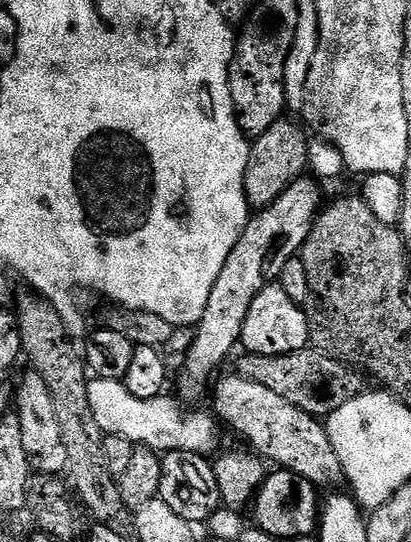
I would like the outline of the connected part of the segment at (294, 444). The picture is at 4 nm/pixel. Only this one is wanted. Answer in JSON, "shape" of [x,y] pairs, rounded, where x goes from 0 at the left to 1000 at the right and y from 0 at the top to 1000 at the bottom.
{"shape":[[[557,686],[547,697],[533,697],[523,699],[511,727],[511,736],[526,747],[523,769],[547,788],[555,784],[586,801],[645,854],[669,856],[686,867],[725,871],[725,878],[745,878],[745,886],[762,889],[771,900],[827,900],[839,895],[832,849],[822,849],[813,819],[803,819],[803,804],[786,777],[735,760],[735,753],[706,745],[706,738],[676,731],[659,716],[618,708],[618,701],[599,701],[586,690]]]}

